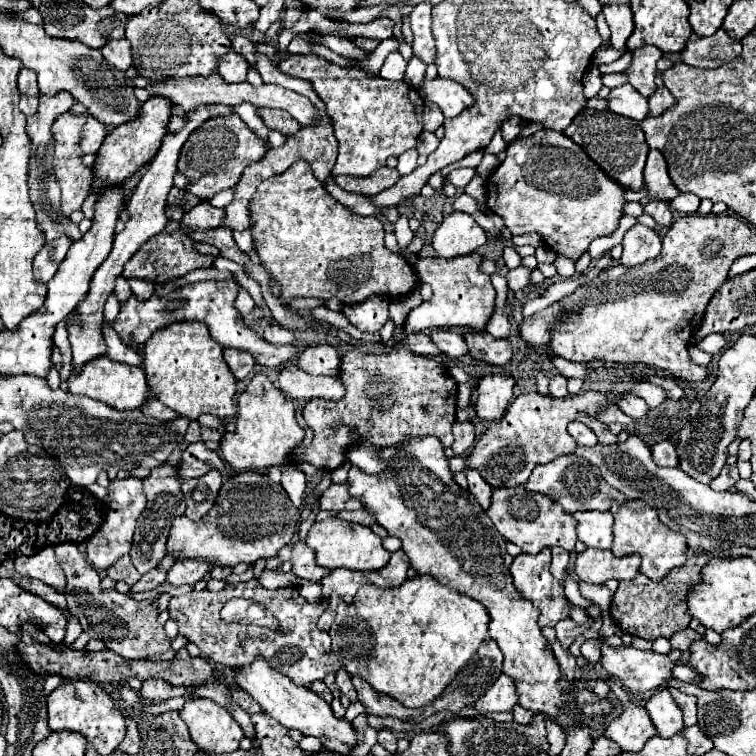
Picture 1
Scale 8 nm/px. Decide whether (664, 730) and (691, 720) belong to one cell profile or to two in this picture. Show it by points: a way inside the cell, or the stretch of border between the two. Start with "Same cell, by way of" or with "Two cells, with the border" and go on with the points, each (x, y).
Two cells, with the border (668, 688), (671, 691), (671, 694), (673, 695), (675, 702), (679, 705), (679, 708), (682, 710), (684, 718), (684, 727)

